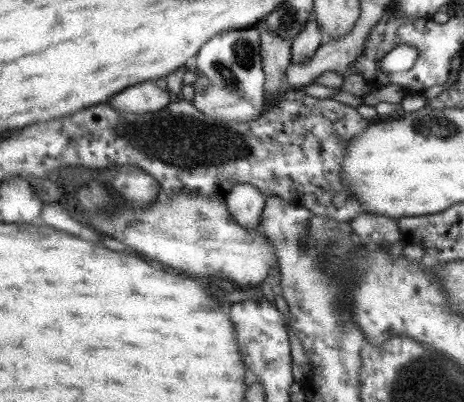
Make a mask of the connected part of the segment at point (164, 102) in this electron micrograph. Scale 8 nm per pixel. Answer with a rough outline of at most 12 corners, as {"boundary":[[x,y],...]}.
{"boundary":[[146,81],[109,99],[118,113],[159,112],[170,92]]}

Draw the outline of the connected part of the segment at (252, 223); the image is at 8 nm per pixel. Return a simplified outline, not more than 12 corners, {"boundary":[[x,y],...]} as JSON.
{"boundary":[[236,184],[225,202],[242,228],[261,224],[265,196],[254,185]]}

